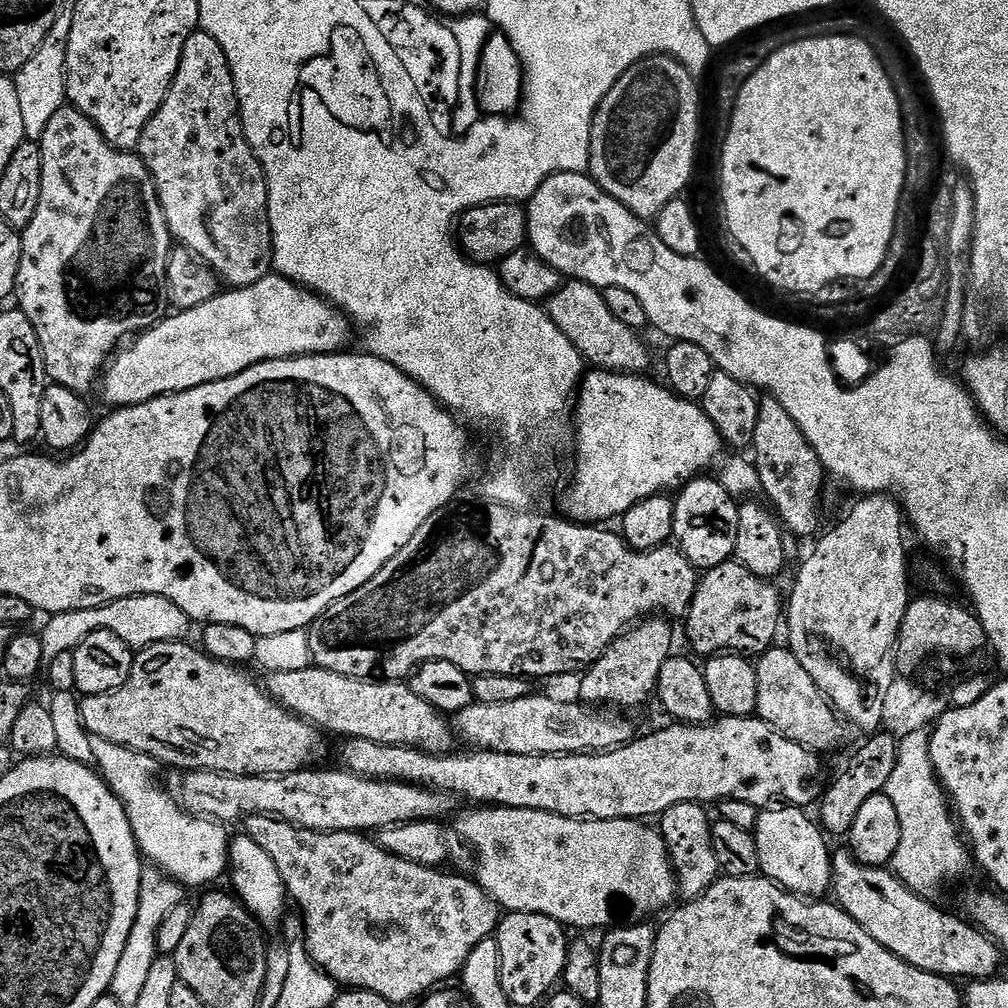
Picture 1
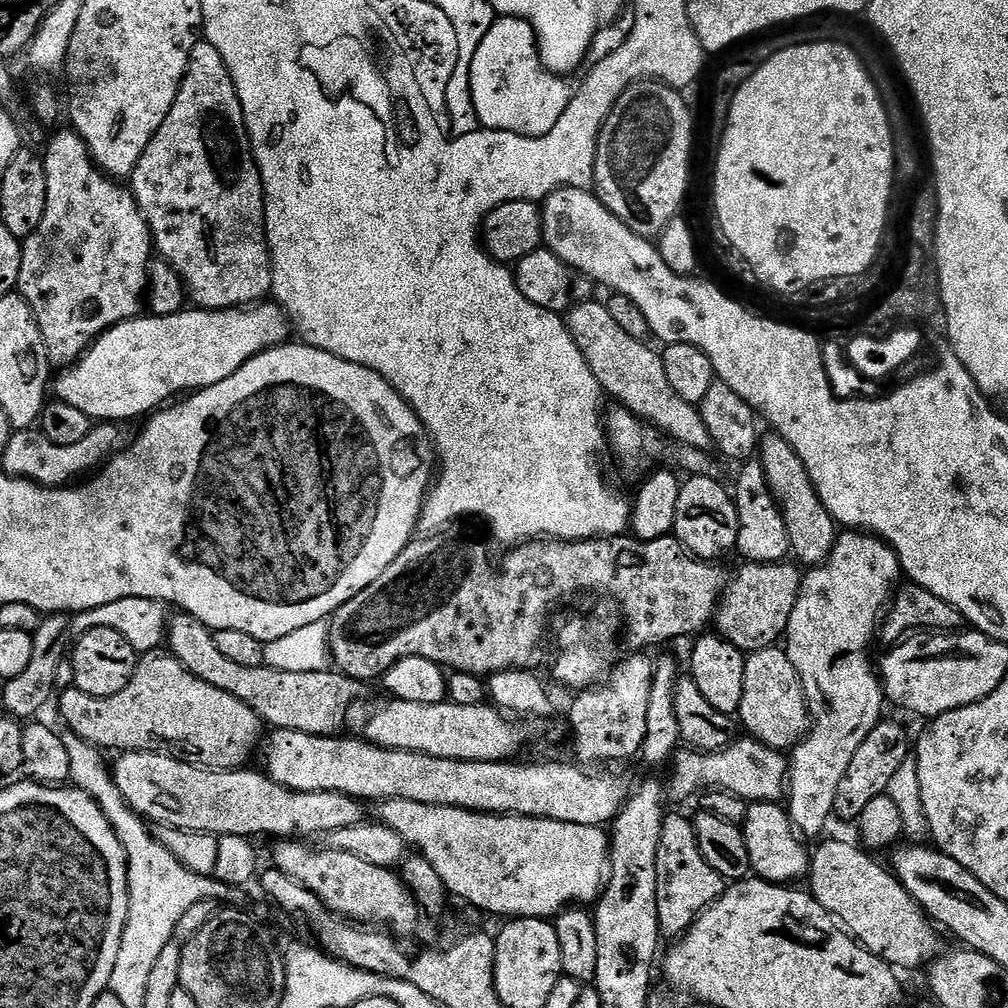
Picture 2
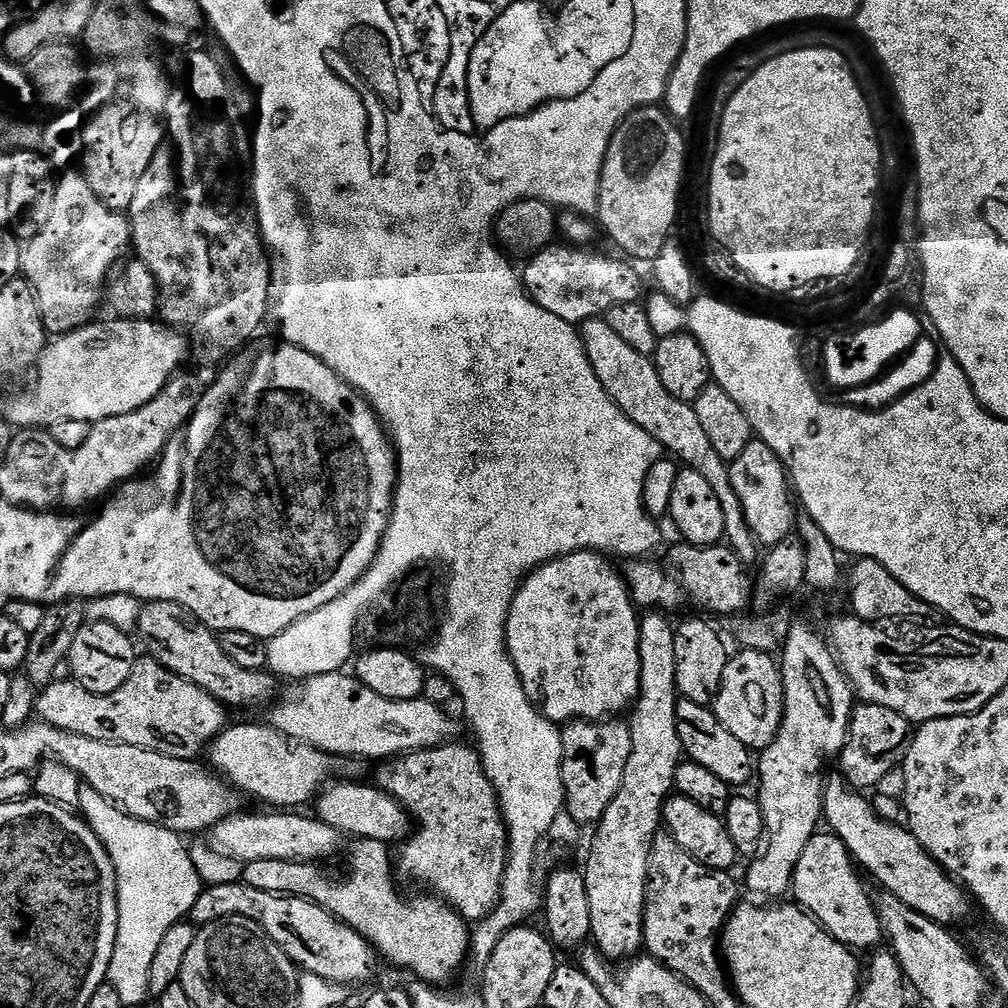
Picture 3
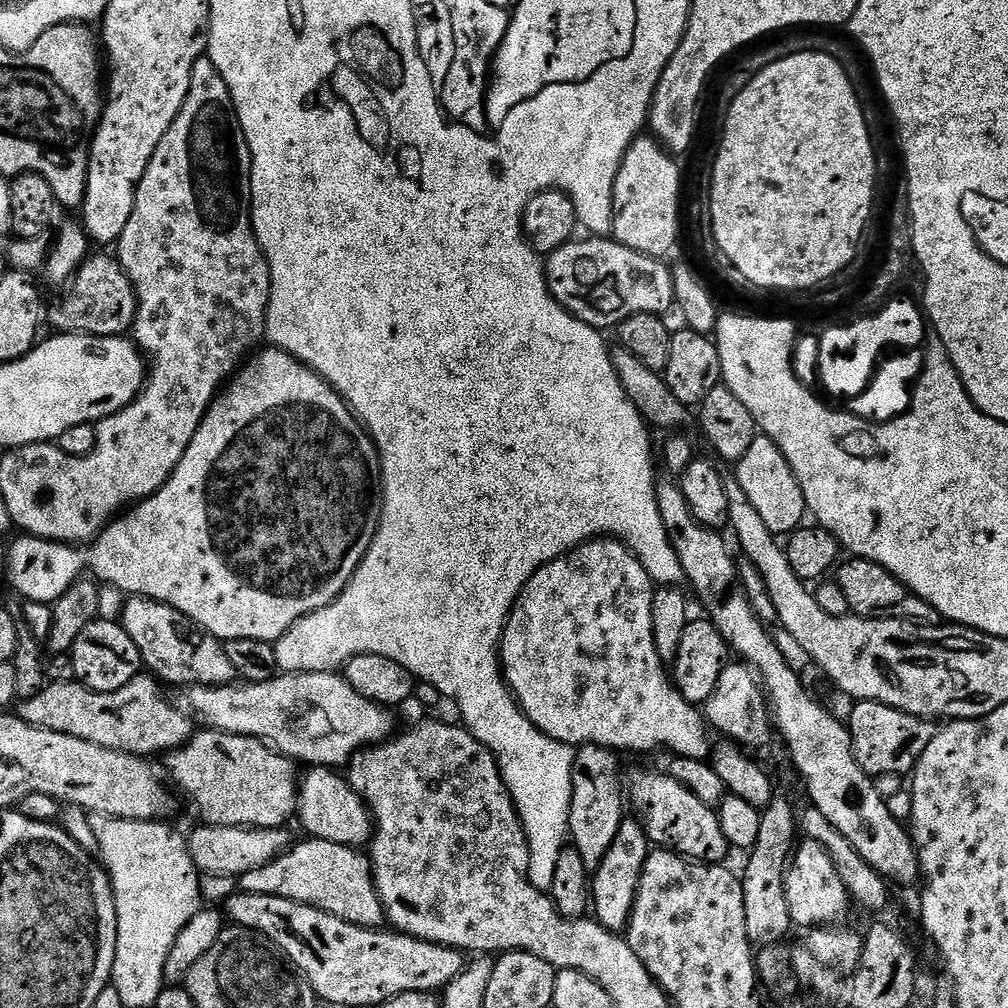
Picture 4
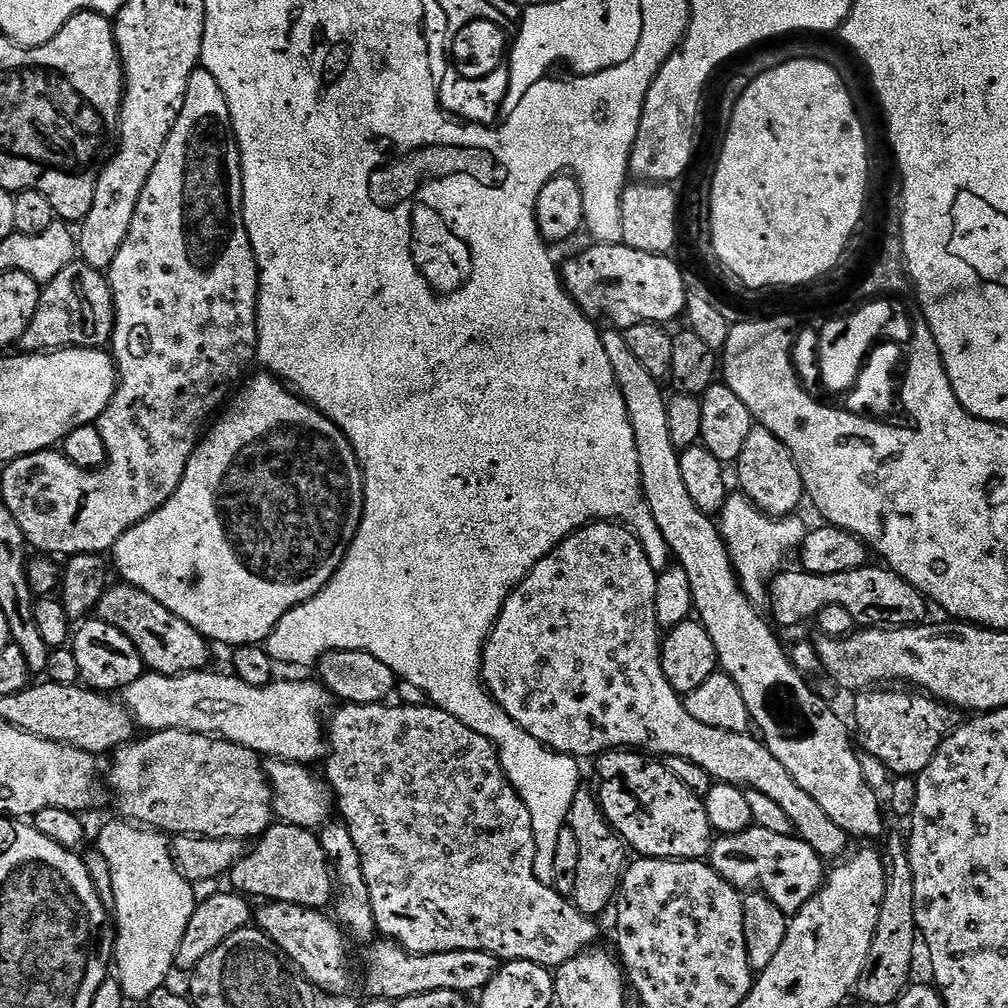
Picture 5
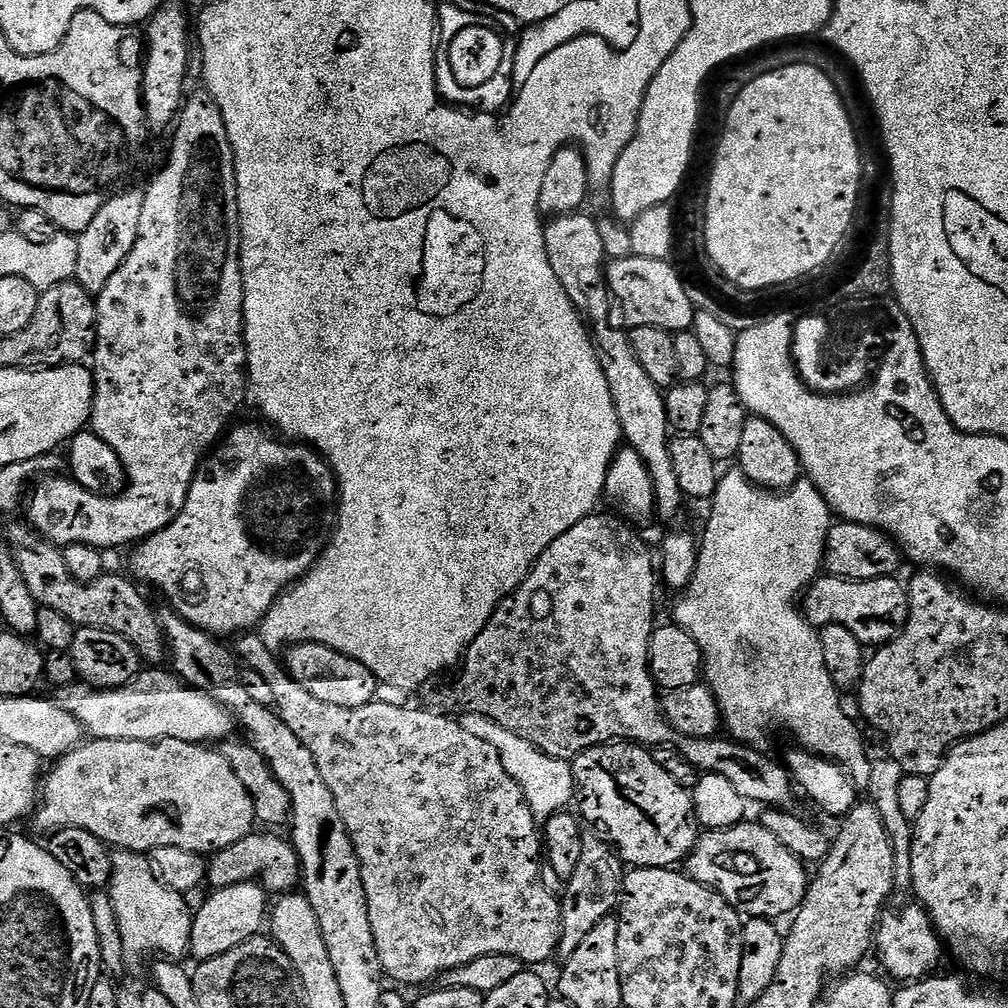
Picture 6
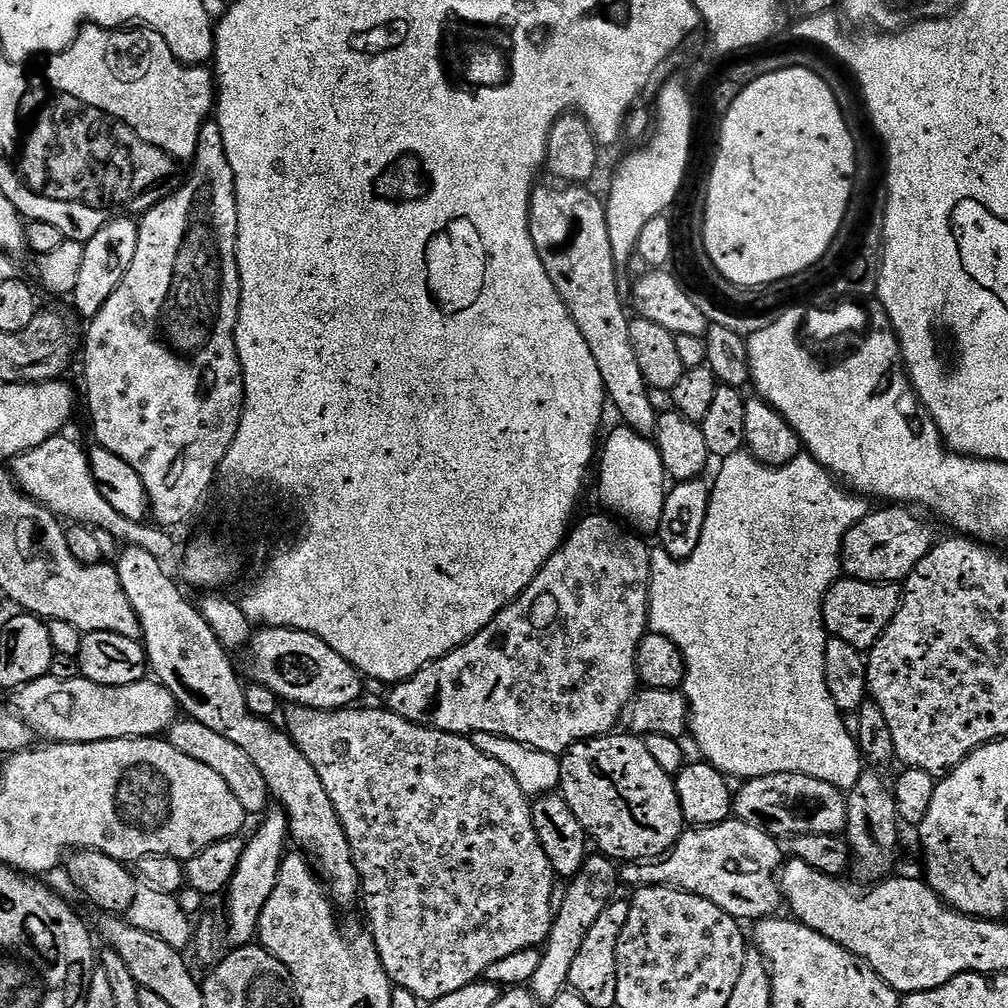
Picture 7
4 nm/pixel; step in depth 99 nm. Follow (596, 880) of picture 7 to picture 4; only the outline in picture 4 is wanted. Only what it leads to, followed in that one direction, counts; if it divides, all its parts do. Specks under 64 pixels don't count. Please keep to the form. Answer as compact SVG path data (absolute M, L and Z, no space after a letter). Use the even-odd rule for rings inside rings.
M596 744L583 745L574 758L568 834L571 847L576 848L578 854L582 854L582 862L586 862L589 870L595 870L600 865L606 850L614 842L620 825L626 819L622 772L620 776L620 764L616 759L618 756L613 749L599 748Z

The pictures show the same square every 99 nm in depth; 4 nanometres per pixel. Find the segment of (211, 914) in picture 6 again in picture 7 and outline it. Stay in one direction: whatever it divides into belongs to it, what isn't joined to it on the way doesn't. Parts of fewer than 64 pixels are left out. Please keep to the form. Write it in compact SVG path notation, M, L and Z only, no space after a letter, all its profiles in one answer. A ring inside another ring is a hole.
M279 806L269 807L263 813L256 833L247 837L244 853L238 862L238 870L234 878L228 883L226 897L228 896L228 924L226 922L226 940L229 945L243 946L253 943L257 939L262 918L262 906L266 906L274 886L278 882L280 862L286 855L284 843L289 843L288 816Z

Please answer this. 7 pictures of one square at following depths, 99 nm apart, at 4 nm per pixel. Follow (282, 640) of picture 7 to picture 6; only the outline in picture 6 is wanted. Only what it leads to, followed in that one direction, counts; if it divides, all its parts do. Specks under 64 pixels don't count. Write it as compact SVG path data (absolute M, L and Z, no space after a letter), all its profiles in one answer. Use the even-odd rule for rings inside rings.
M294 644L287 649L286 667L294 682L310 690L310 694L314 694L314 698L319 698L321 702L330 702L330 706L357 708L371 704L376 699L378 681L375 674L362 662L338 650L330 650L321 644Z

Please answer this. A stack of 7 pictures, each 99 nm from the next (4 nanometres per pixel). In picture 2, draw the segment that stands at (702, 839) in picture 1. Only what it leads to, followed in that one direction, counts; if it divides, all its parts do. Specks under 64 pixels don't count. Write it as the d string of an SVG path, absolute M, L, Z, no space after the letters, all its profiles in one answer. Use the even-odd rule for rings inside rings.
M669 811L662 822L662 834L658 838L658 922L665 937L679 938L691 928L693 922L724 893L726 882L706 858L698 846L696 826L678 813Z

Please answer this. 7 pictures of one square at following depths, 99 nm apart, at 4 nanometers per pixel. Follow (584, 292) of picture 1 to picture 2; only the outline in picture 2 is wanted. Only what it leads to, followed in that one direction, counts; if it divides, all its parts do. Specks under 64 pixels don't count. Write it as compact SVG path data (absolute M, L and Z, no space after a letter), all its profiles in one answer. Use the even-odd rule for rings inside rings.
M595 298L581 300L568 309L566 323L594 378L598 378L601 389L611 399L613 396L619 407L635 413L665 437L673 436L684 448L712 448L712 439L706 430L706 422L702 422L699 407L686 402L686 398L678 398L674 386L670 386L663 355L655 352L651 343L630 338L630 334L614 322L607 303L600 301L599 304Z

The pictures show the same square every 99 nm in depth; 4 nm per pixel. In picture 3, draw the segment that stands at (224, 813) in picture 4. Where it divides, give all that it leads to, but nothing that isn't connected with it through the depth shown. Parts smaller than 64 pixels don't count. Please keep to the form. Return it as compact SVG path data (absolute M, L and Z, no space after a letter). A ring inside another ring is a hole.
M236 724L225 727L212 741L211 767L233 789L245 792L272 810L296 810L299 804L311 805L318 793L333 779L342 764L341 757L318 750L264 724Z

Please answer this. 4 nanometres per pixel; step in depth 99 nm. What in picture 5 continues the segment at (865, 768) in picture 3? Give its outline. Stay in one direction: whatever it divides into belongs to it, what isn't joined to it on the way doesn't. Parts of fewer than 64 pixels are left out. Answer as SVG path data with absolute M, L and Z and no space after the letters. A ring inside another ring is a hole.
M864 690L857 695L860 697L856 700L854 732L858 737L859 747L861 749L864 747L878 763L885 764L892 771L893 777L910 776L915 778L920 775L922 770L926 770L926 766L930 766L934 754L938 754L938 746L942 746L944 739L958 726L957 713L941 700L934 700L931 696L921 694L919 691L892 691L896 690Z

